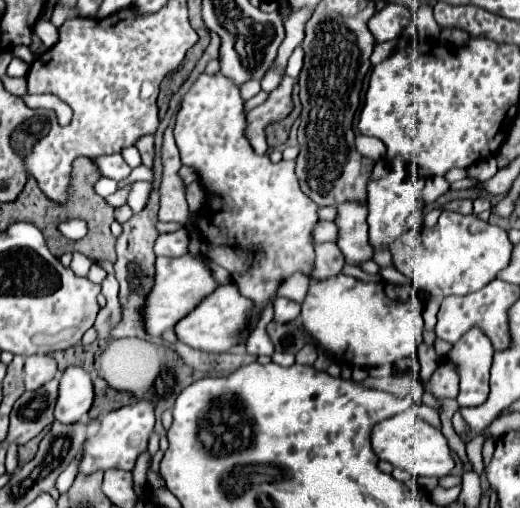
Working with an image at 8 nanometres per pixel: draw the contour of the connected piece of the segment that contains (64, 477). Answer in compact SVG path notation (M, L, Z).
M82 452L74 458L74 462L70 462L70 466L58 476L58 490L60 492L66 492L68 488L70 488L70 484L74 482L74 478L76 478L76 472L78 472L78 458L82 456Z

